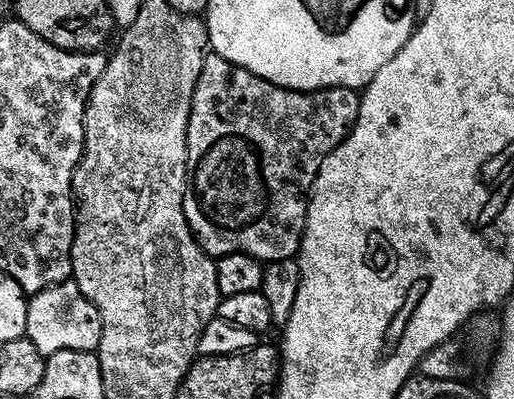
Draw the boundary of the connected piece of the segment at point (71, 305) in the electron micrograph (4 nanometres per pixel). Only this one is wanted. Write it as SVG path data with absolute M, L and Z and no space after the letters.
M73 281L62 282L33 294L29 300L26 335L47 359L64 350L95 352L103 337L103 320L100 319L99 309L80 291L78 284Z

